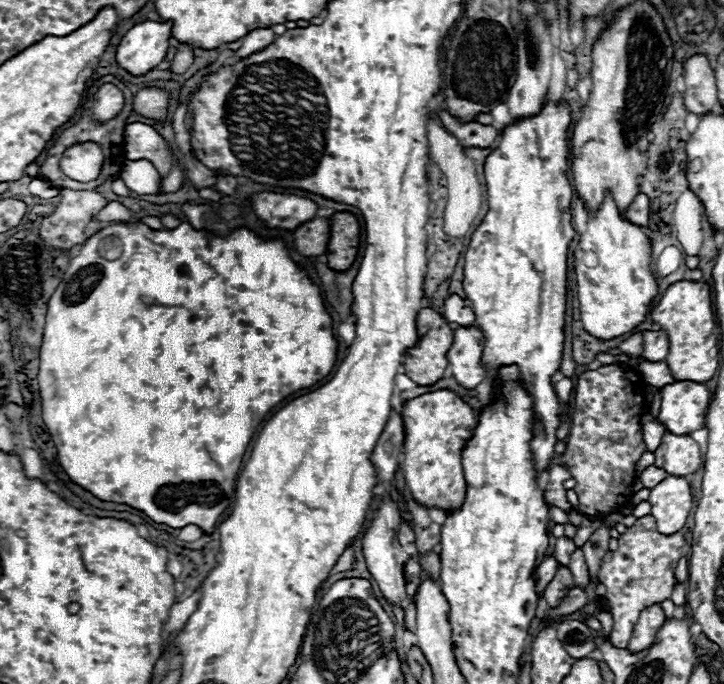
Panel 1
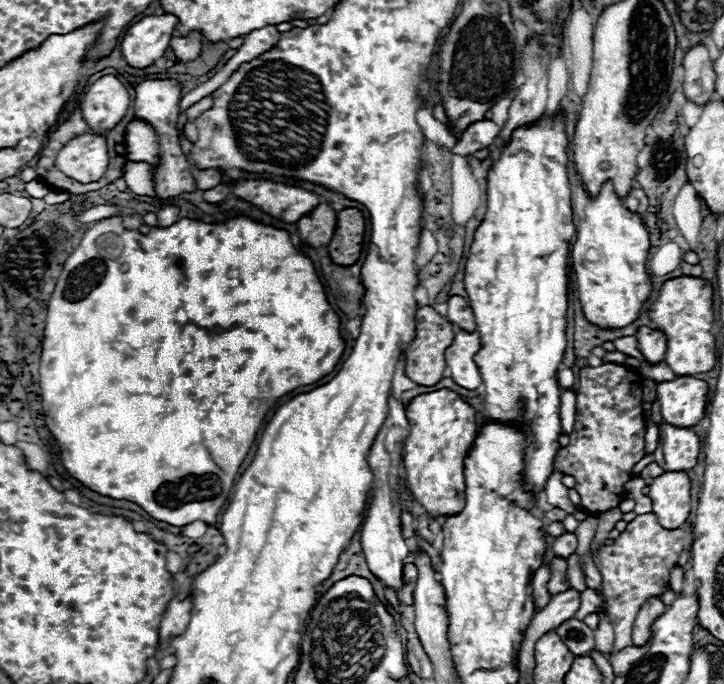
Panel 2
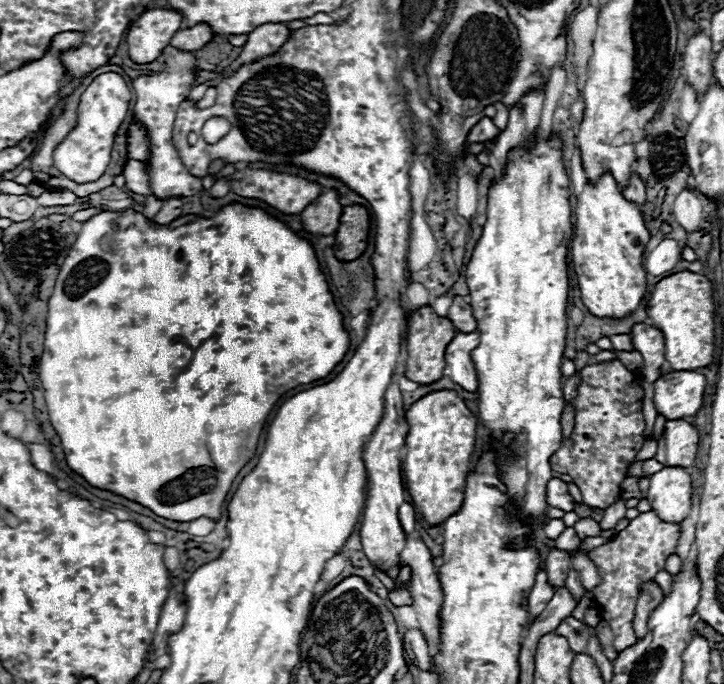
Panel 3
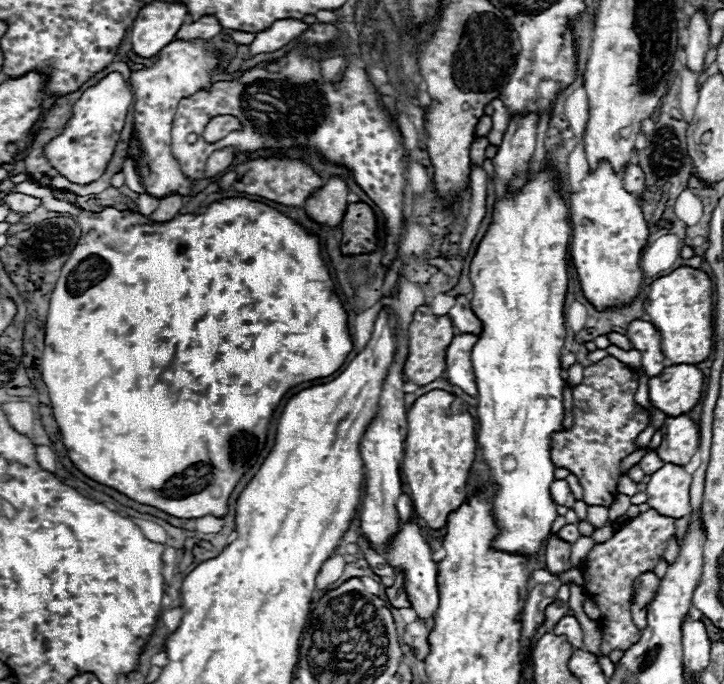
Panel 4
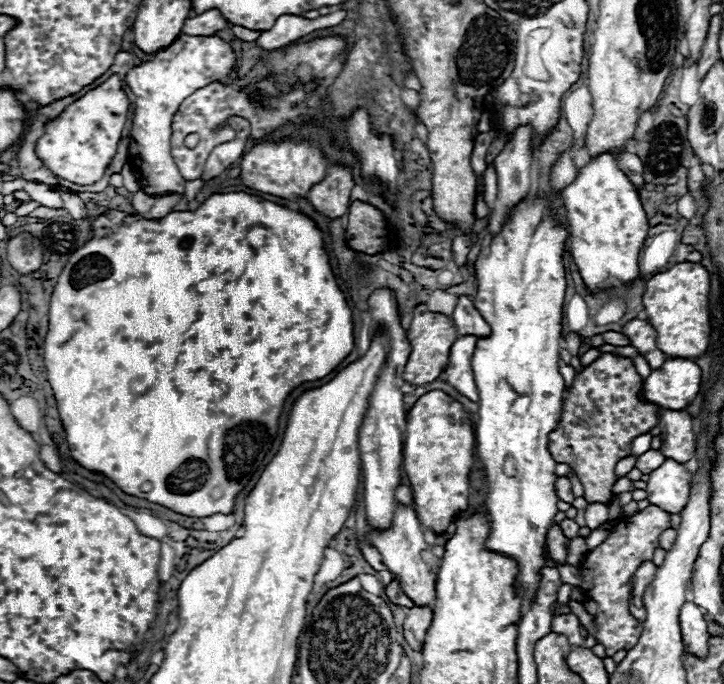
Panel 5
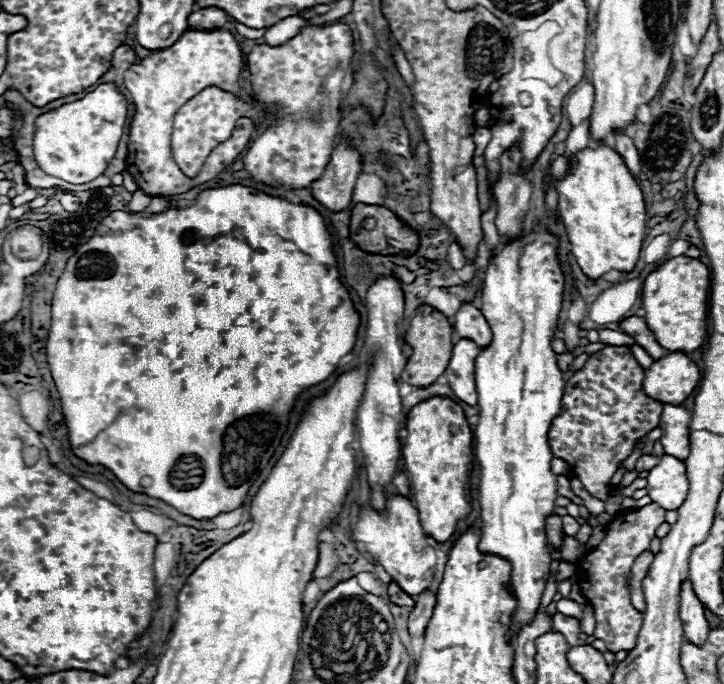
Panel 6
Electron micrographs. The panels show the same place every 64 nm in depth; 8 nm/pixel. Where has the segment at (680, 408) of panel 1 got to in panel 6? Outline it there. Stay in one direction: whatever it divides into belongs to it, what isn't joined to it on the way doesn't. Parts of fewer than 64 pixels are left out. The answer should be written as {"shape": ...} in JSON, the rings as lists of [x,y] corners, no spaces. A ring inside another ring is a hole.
{"shape":[[[670,352],[644,372],[642,390],[664,404],[680,404],[700,382],[700,368],[684,354]]]}

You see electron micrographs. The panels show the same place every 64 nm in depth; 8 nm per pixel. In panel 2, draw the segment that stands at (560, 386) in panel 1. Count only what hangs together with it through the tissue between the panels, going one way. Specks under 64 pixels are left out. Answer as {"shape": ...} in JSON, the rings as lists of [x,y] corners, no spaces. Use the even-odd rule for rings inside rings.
{"shape":[[[562,366],[562,368],[560,368],[560,372],[558,372],[558,382],[560,382],[560,386],[562,386],[562,388],[574,388],[576,378],[574,378],[572,368]]]}

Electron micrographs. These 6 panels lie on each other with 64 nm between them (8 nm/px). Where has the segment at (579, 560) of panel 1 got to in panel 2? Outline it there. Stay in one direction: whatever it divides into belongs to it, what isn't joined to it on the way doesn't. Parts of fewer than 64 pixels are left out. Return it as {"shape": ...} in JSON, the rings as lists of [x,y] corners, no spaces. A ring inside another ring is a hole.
{"shape":[[[576,554],[568,556],[568,584],[570,584],[570,588],[574,588],[578,592],[586,590],[584,574],[582,574],[582,568],[580,568],[580,562],[578,562]]]}

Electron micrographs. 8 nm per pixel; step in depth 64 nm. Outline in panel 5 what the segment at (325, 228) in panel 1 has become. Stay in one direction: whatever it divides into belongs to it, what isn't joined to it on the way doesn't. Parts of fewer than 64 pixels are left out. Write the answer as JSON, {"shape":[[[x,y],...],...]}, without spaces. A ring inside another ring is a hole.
{"shape":[[[340,162],[332,164],[322,182],[314,184],[308,192],[308,202],[330,218],[340,218],[348,212],[350,192],[354,186],[352,168]]]}

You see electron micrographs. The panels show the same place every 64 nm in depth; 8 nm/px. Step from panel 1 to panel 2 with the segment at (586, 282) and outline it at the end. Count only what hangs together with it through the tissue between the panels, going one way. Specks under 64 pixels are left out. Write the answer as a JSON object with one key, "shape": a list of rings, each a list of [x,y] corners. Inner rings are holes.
{"shape":[[[606,180],[600,188],[600,194],[596,198],[588,196],[588,204],[584,210],[584,220],[578,222],[576,226],[576,240],[572,244],[572,268],[578,278],[578,294],[580,294],[580,304],[584,310],[584,316],[600,326],[600,328],[624,328],[632,324],[642,310],[642,302],[650,296],[650,280],[648,280],[648,270],[646,270],[646,258],[650,250],[650,234],[640,218],[638,212],[630,212],[618,194],[614,192],[614,186],[610,180]],[[596,250],[598,258],[594,262],[586,260],[586,252]]]}

